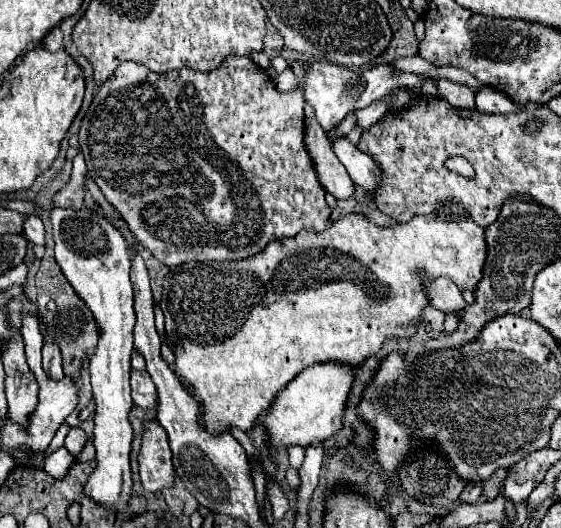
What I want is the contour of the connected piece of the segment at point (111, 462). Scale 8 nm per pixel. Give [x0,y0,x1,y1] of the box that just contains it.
[50,208,136,510]

